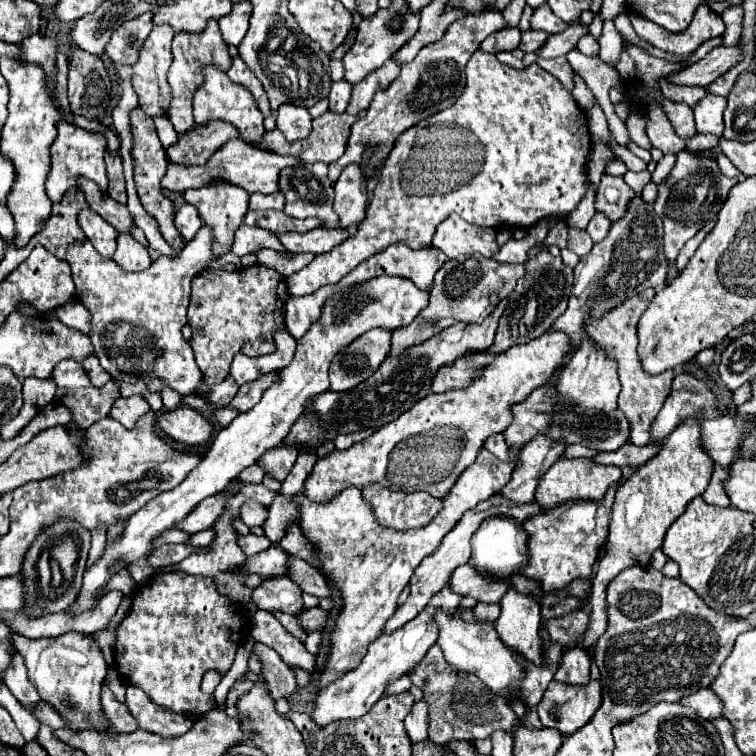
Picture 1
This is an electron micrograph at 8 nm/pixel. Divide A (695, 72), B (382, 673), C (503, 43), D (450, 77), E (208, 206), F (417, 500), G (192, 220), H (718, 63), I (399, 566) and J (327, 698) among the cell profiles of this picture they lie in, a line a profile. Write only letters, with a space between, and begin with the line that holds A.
A H
B J
C
D
E
F
G
I

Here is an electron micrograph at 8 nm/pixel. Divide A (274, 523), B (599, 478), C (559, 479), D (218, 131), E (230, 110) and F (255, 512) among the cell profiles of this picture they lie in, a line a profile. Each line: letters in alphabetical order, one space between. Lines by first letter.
A
B C
D
E
F

